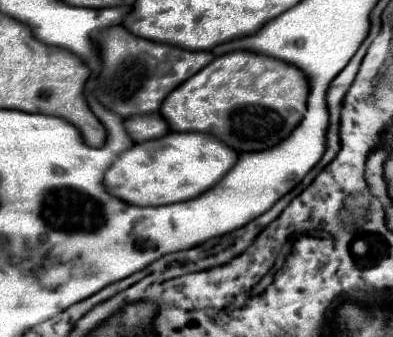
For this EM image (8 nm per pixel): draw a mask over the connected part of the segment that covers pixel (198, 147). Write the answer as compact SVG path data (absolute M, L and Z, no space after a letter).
M170 131L156 141L136 143L124 151L106 171L104 185L112 195L132 205L170 205L188 201L220 183L224 173L236 165L238 155L236 149L224 145L224 141L210 133Z

